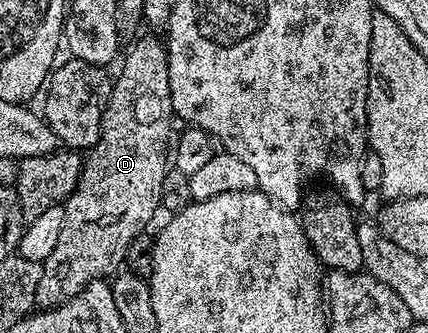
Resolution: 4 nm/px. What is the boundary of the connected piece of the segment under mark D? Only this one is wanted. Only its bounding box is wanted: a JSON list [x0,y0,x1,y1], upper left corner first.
[34,36,175,309]

